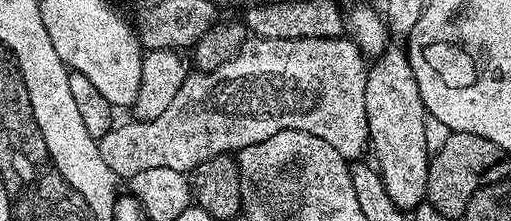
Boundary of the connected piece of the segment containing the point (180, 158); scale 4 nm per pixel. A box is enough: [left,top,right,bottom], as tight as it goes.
[97,38,370,178]

